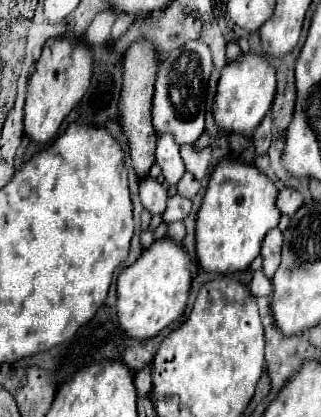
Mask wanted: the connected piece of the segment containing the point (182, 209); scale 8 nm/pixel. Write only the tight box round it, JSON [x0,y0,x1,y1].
[162,195,192,223]

